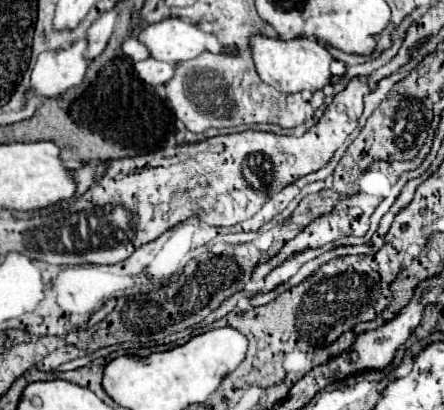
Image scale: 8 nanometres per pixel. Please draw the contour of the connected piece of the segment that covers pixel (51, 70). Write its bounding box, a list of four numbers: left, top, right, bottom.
[31,39,91,97]

